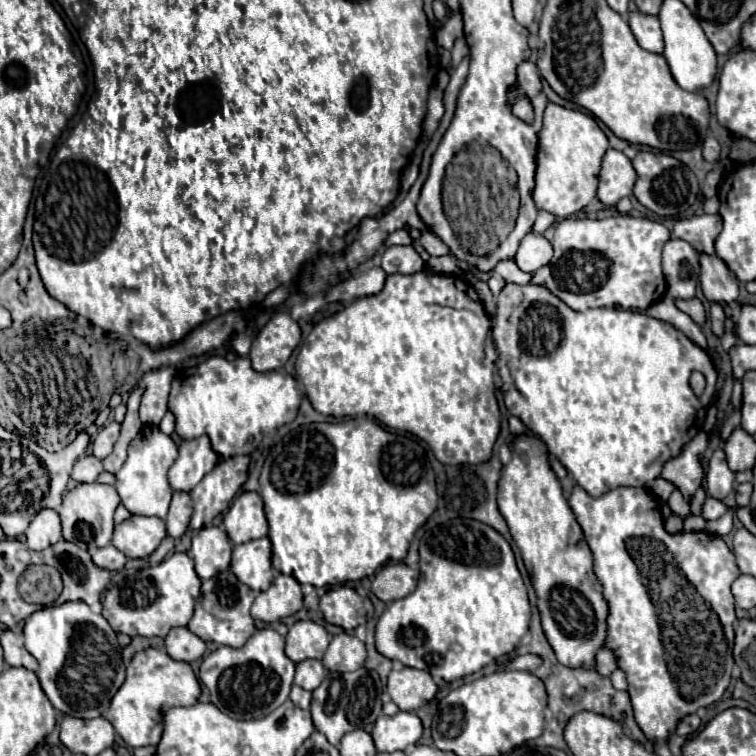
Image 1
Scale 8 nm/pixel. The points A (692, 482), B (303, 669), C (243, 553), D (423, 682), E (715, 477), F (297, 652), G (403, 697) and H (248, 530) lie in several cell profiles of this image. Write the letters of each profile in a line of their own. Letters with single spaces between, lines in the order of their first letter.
A
B
C
D G
E
F
H

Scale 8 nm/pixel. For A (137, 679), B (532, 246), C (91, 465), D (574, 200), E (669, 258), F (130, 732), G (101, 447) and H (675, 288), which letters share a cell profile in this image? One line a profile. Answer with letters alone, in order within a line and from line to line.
A F
B
C
D
E H
G

